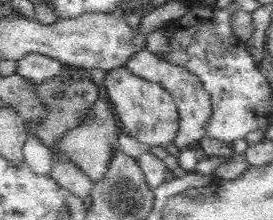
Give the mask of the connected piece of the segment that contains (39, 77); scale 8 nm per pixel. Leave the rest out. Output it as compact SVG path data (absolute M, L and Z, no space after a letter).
M39 53L27 54L21 60L17 60L16 64L18 65L16 72L36 85L57 76L64 66L59 60Z

